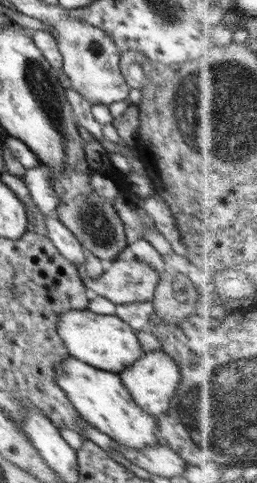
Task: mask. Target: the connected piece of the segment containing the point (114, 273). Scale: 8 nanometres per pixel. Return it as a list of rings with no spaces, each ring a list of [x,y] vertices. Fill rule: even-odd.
[[[136,258],[117,259],[98,279],[90,279],[84,266],[74,266],[90,295],[102,296],[114,305],[153,301],[159,284],[160,273]]]

